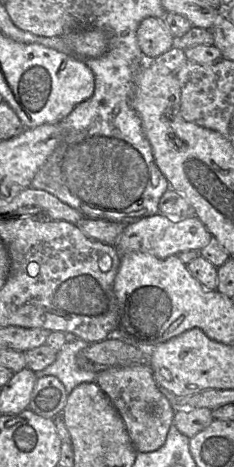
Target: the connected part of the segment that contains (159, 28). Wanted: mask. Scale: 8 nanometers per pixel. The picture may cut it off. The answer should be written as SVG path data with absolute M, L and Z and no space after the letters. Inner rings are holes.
M164 17L143 19L138 26L136 38L139 49L147 61L155 59L173 47L174 36Z

